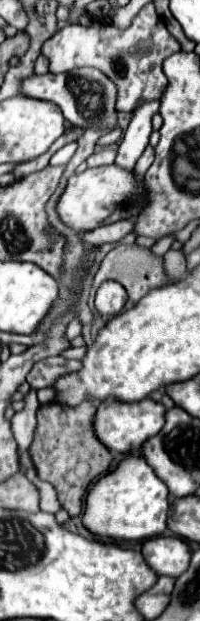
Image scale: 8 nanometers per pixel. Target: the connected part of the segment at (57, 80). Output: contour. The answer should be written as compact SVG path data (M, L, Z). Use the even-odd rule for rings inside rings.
M83 69L83 71L75 71L75 73L47 73L47 75L31 75L27 79L21 81L19 85L19 93L23 97L33 97L33 99L45 99L51 103L57 103L65 115L65 119L71 125L81 125L81 127L111 127L117 121L115 115L115 87L109 79L105 79L105 75L101 75L101 71L97 69ZM97 115L103 115L103 119L93 119Z

